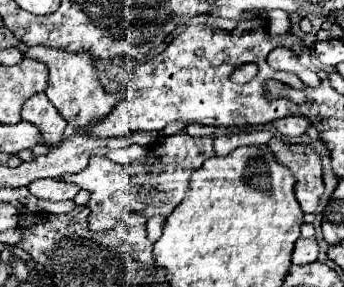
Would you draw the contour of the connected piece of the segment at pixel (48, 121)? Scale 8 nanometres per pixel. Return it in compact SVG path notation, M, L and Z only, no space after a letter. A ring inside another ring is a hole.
M35 94L33 98L29 98L29 102L23 104L21 118L39 128L45 146L59 144L63 130L67 128L67 122L57 114L57 110L53 110L53 104L45 94Z

